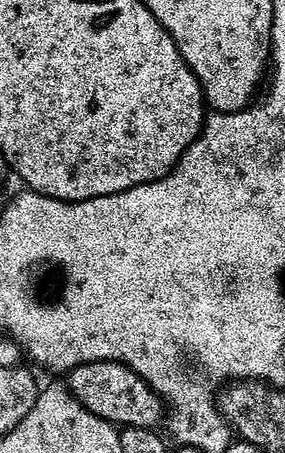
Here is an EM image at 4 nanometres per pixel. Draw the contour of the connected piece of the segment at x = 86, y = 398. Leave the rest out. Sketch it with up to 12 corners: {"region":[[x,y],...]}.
{"region":[[94,361],[66,386],[117,428],[161,426],[166,404],[125,363]]}

